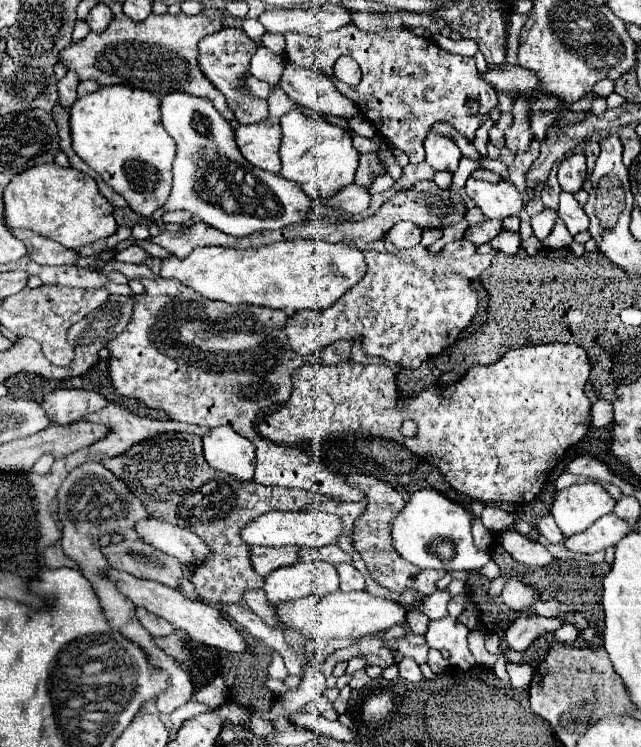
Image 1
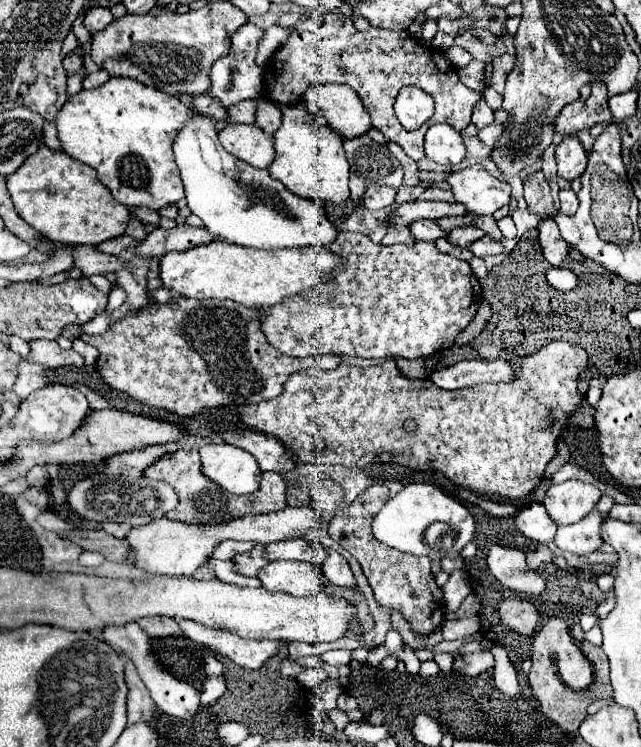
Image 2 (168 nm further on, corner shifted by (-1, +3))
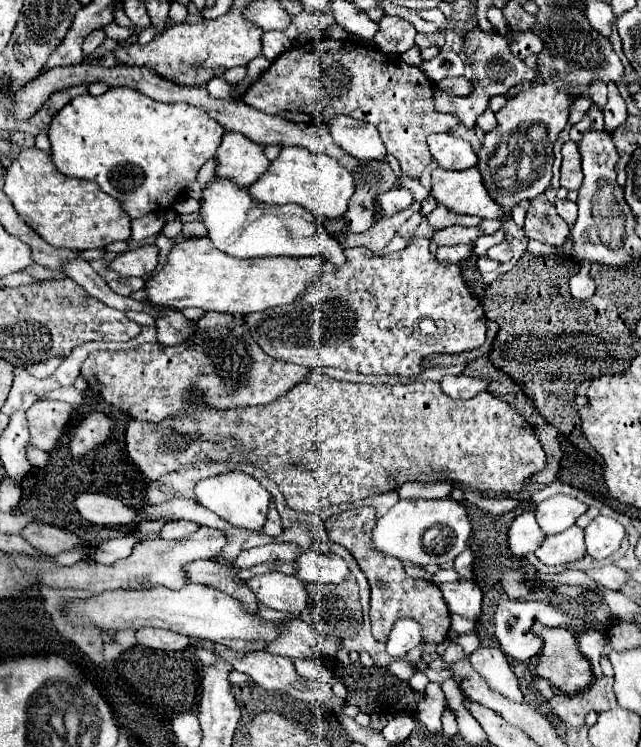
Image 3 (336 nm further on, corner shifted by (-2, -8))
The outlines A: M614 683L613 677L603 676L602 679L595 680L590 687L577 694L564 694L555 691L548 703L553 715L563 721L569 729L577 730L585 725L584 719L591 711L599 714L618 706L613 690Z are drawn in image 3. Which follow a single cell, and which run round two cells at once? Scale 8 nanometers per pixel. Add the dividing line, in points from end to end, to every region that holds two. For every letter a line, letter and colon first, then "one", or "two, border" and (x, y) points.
A: one

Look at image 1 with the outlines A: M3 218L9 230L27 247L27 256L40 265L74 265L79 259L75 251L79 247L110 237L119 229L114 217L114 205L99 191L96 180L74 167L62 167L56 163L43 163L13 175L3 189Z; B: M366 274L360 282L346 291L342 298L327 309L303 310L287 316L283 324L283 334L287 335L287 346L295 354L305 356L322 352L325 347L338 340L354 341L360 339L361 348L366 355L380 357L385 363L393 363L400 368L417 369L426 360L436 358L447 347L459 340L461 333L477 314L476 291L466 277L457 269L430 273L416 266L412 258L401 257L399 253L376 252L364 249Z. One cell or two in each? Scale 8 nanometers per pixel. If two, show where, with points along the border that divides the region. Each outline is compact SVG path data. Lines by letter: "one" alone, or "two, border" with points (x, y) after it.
A: two, border (9, 228), (32, 230), (74, 250)
B: one

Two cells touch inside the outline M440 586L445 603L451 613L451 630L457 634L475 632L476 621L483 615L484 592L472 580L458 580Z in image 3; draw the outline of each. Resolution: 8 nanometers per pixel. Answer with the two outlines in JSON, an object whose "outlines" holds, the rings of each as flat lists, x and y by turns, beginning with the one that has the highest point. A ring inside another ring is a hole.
{"outlines":[[[458,580,454,583,446,582,439,586,451,614,480,621,481,617,478,617,478,615,480,613,483,615,484,592,476,582]],[[451,614,451,630,457,634,468,634,475,632,476,621,473,619,466,619,461,615]]]}

